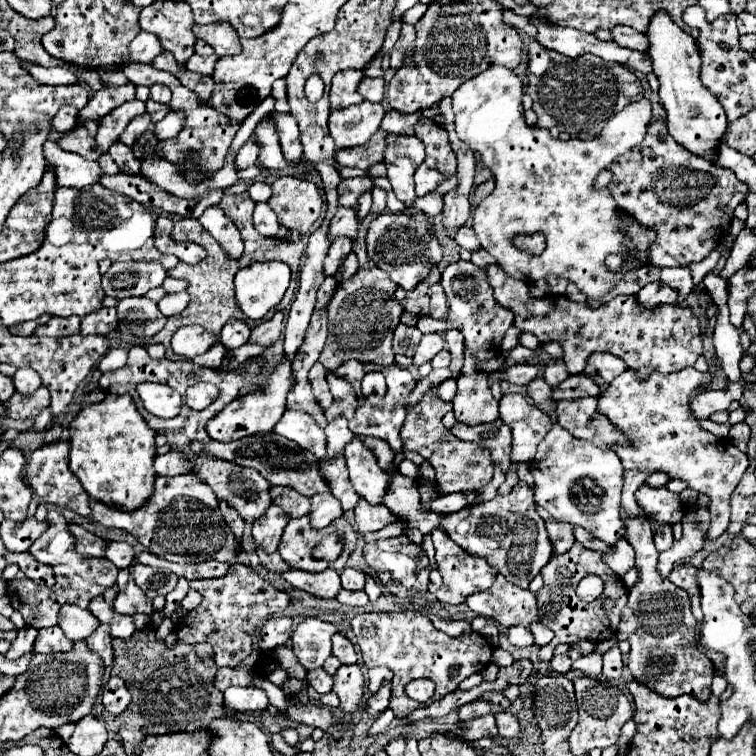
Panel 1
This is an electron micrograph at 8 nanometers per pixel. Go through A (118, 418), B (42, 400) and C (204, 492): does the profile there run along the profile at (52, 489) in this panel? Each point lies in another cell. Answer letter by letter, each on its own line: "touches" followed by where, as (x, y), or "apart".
A: touches (73, 472)
B: apart
C: touches (89, 507)

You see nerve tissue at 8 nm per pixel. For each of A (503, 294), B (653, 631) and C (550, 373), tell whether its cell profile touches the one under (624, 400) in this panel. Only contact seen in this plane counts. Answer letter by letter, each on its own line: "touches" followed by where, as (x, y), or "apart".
A: touches (657, 371)
B: touches (637, 517)
C: apart

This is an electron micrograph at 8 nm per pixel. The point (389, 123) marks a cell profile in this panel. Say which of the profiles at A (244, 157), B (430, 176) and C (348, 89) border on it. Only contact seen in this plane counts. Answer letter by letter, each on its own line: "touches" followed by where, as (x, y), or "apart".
A: apart
B: apart
C: apart

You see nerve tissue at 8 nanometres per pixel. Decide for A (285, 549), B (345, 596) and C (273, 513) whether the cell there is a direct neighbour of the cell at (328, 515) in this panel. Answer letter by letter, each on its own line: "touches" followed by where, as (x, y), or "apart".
A: touches (312, 526)
B: apart
C: apart

